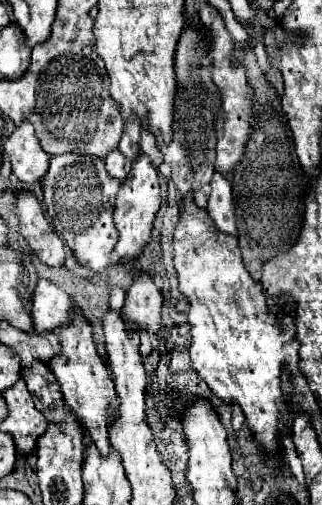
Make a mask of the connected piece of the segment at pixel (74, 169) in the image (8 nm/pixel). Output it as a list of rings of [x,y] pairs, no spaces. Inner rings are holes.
[[[62,153],[50,159],[50,169],[42,181],[46,211],[52,217],[54,231],[66,241],[80,265],[102,273],[110,265],[110,253],[118,241],[118,231],[112,223],[114,197],[120,181],[106,173],[100,157]]]

